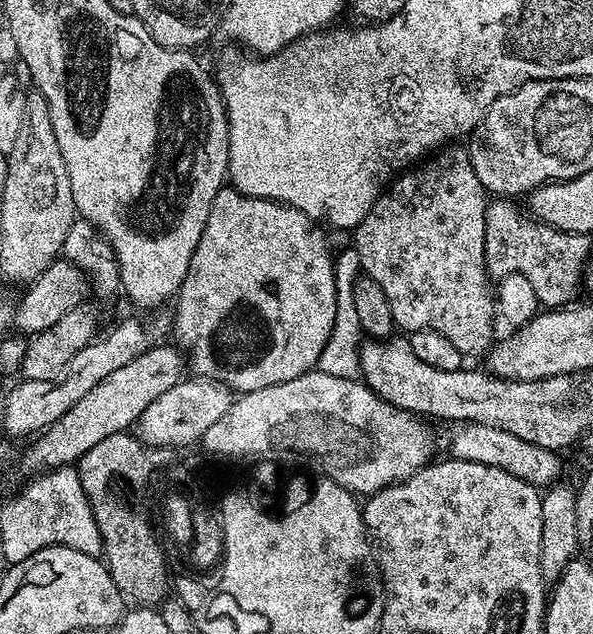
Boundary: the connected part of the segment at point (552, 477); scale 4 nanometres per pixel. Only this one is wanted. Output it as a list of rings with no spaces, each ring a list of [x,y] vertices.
[[[463,422],[453,424],[449,430],[449,454],[450,459],[458,462],[478,462],[495,468],[503,468],[515,476],[519,476],[524,482],[529,482],[538,488],[548,488],[558,481],[561,474],[562,455],[555,450],[539,448],[535,444],[527,444],[527,440],[519,440],[506,430],[491,428],[487,424],[478,422]]]

